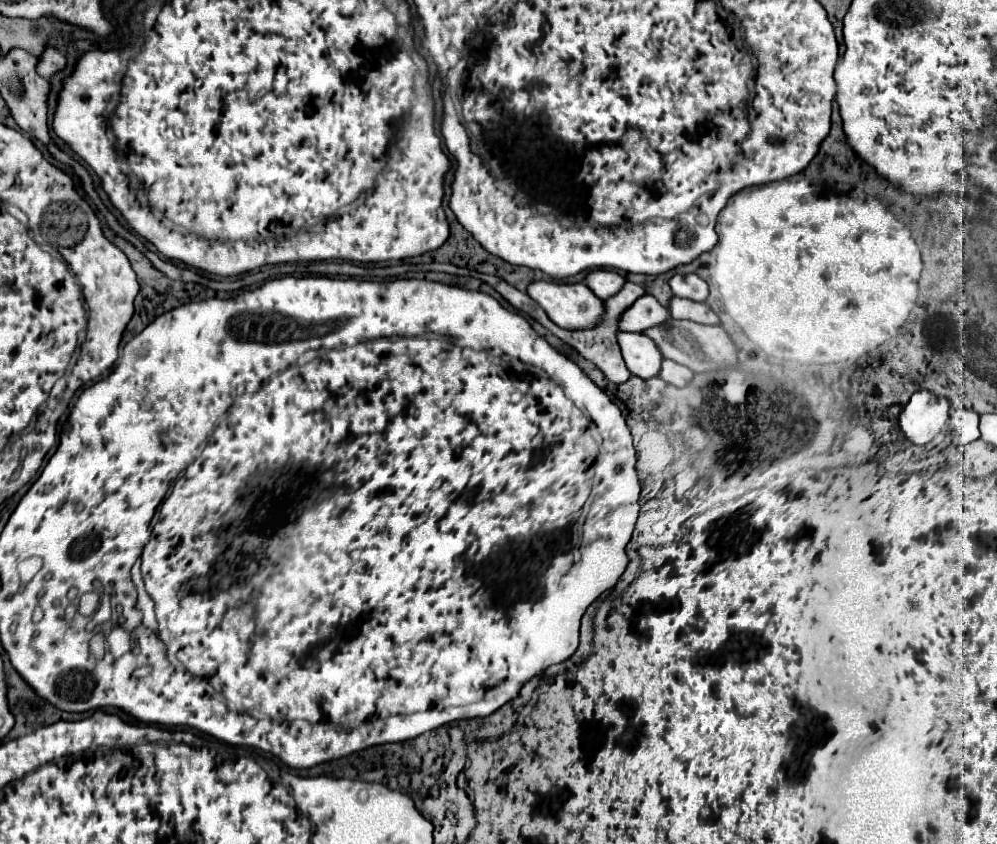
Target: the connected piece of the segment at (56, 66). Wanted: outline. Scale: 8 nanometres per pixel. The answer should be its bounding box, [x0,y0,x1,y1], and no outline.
[37,47,65,79]

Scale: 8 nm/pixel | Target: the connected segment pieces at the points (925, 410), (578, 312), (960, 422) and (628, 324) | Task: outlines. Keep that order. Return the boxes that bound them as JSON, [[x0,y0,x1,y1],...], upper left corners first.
[[899,389,949,445],[527,281,603,329],[951,409,979,445],[619,295,669,333]]

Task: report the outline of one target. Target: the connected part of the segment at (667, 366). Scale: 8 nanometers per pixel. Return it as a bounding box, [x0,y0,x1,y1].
[659,359,693,387]

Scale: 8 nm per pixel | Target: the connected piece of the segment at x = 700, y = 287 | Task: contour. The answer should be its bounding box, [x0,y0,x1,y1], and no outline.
[669,273,709,301]

